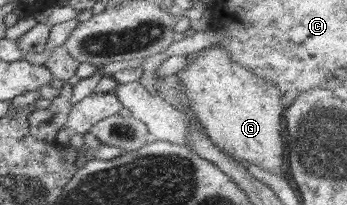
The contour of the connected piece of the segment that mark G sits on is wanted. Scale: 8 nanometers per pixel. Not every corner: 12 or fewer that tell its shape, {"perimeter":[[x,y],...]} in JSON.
{"perimeter":[[206,47],[176,74],[221,150],[282,173],[273,83]]}

